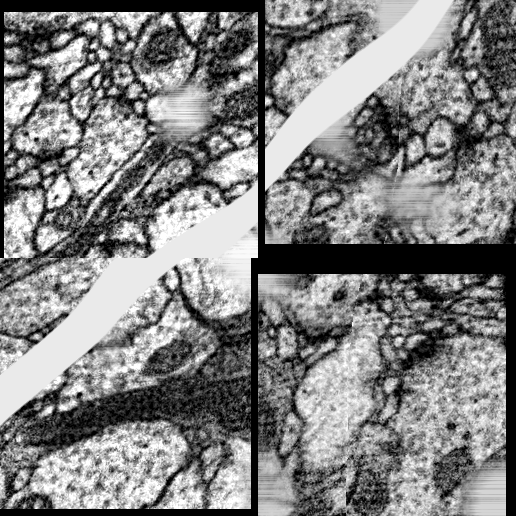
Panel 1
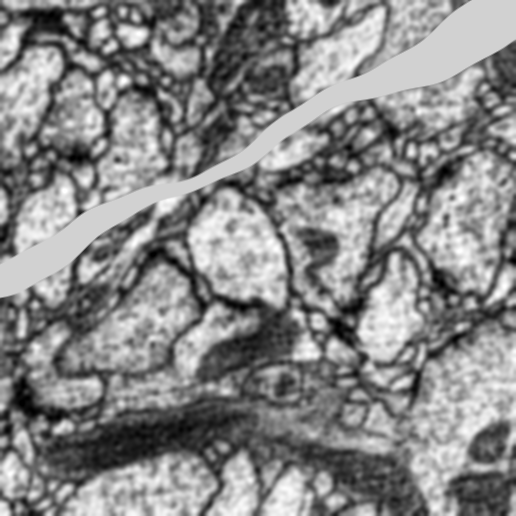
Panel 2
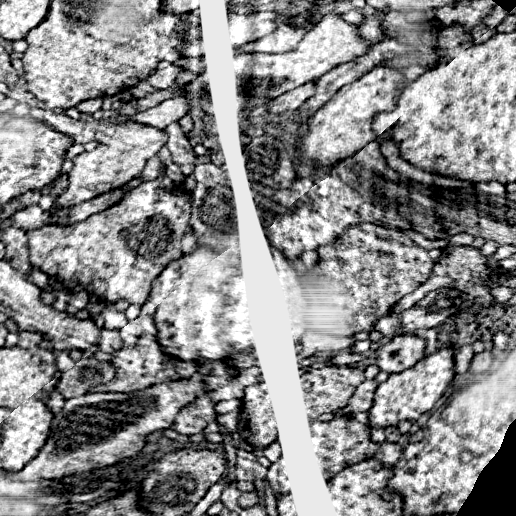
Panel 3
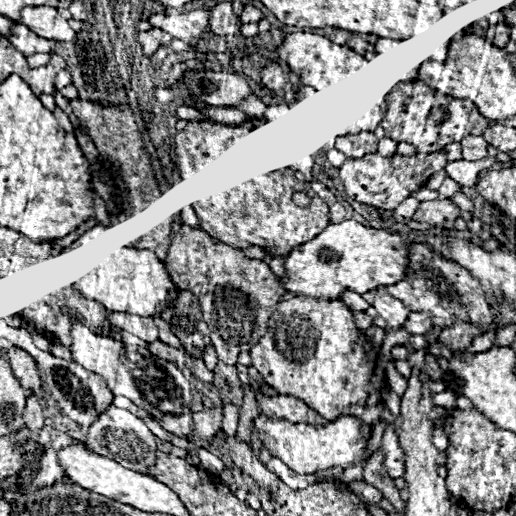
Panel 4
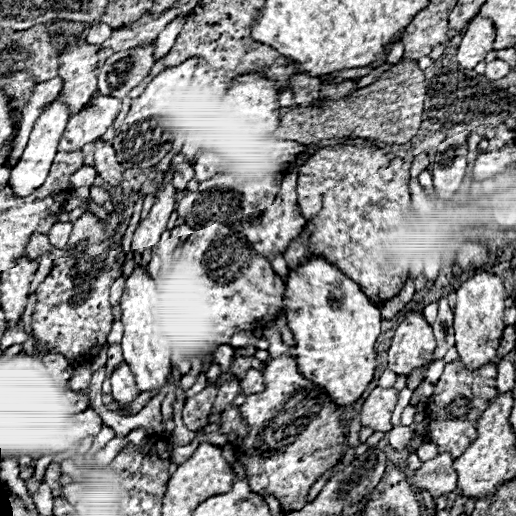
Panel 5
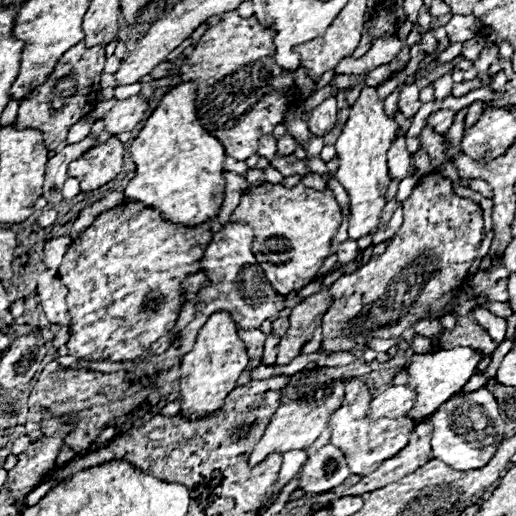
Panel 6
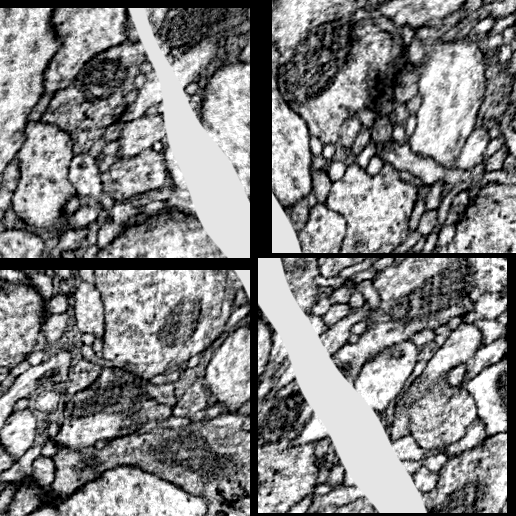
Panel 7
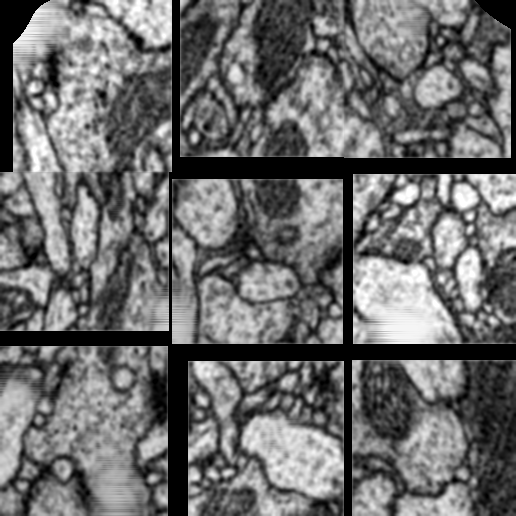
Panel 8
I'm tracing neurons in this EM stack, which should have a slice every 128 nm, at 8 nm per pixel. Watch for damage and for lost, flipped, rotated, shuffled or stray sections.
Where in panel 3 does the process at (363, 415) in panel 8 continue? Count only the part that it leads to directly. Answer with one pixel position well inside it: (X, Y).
(137, 366)

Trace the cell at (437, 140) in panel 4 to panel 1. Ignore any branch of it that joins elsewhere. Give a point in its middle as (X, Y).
(51, 130)

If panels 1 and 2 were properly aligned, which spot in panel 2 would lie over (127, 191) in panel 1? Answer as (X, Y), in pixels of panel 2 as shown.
(167, 212)

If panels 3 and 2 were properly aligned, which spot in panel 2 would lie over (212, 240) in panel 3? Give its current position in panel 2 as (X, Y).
(267, 306)

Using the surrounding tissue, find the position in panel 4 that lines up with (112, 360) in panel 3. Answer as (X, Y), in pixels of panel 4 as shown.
(437, 304)

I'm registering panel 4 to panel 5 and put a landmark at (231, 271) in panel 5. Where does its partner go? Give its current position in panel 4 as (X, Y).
(301, 330)

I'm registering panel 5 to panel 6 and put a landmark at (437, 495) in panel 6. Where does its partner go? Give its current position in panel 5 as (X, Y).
(13, 58)

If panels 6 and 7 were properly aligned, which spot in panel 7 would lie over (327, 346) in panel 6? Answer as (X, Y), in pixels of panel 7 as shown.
(389, 318)

